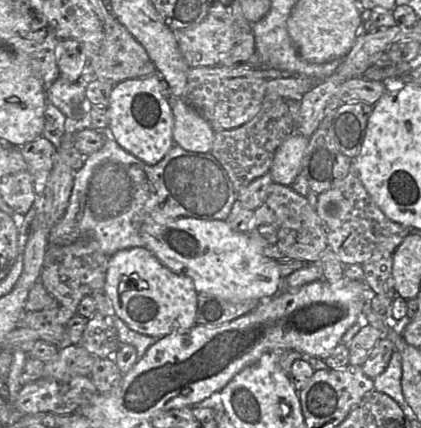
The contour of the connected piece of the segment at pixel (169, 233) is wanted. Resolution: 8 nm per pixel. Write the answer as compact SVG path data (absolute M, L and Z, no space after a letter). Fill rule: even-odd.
M181 217L165 223L143 224L141 237L144 247L157 259L175 273L192 279L198 294L216 296L231 302L242 302L250 299L273 298L282 291L282 279L278 261L268 257L260 245L248 233L232 230L225 220L201 220L192 217Z

